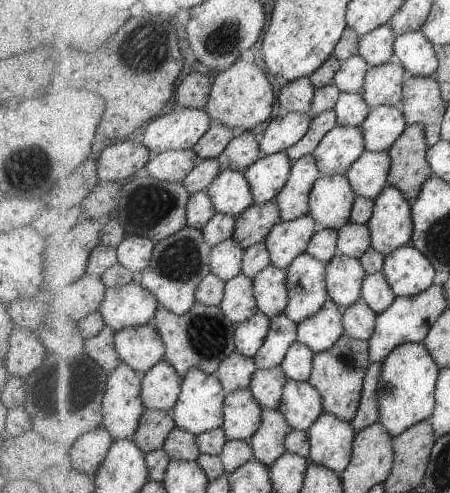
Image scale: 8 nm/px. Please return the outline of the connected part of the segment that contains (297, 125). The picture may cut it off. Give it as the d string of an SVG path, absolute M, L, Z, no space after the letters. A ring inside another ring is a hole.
M291 111L273 119L260 137L263 155L280 153L295 146L309 132L312 115Z

